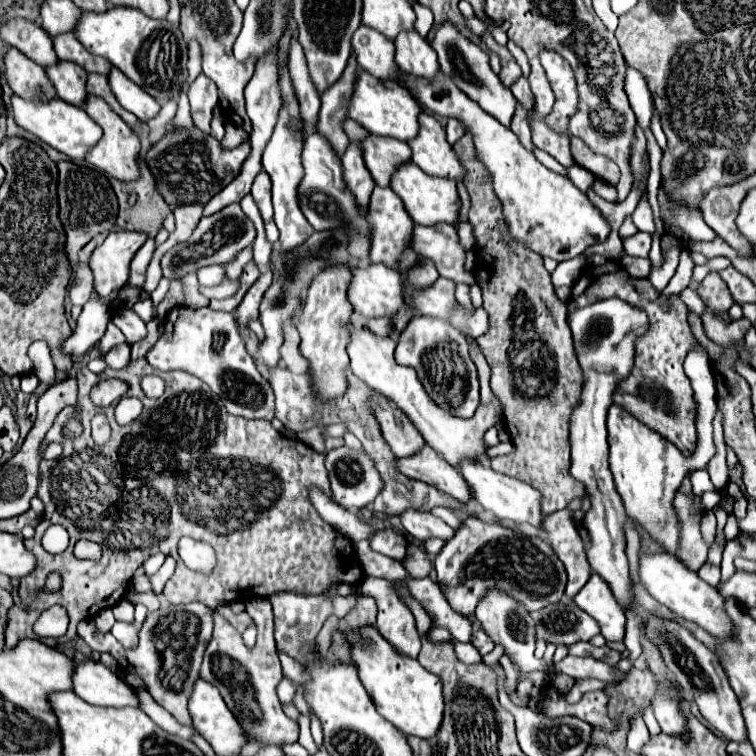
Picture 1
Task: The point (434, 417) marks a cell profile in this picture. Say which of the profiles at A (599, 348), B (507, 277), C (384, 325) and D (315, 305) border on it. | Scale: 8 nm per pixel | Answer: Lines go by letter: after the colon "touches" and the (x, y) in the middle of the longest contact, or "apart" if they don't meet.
A: apart
B: touches (502, 410)
C: touches (377, 333)
D: touches (347, 345)

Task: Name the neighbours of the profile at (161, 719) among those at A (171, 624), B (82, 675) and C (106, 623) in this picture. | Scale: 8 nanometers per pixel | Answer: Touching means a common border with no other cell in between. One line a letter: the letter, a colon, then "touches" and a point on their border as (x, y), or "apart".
A: touches (165, 709)
B: touches (138, 697)
C: apart

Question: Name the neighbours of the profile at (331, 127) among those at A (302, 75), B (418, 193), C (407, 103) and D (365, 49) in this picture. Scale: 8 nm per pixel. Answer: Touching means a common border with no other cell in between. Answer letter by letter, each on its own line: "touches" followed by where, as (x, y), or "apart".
A: touches (319, 110)
B: apart
C: touches (352, 94)
D: touches (356, 59)

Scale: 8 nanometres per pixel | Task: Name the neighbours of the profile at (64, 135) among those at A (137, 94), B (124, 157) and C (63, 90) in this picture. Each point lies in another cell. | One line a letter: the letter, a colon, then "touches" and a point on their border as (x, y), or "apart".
A: apart
B: touches (98, 140)
C: touches (69, 103)

